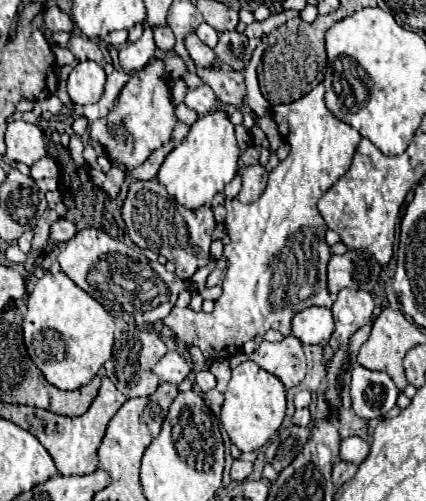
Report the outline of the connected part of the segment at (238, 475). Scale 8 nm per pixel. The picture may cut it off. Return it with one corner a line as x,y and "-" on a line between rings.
236,459
230,469
230,475
234,481
244,481
250,473
252,473
252,463
240,459

